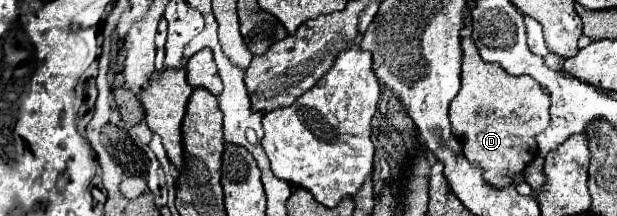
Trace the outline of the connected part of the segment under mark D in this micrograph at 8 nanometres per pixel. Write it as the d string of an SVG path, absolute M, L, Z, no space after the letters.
M472 37L462 39L462 87L450 103L450 125L462 143L464 157L482 167L484 179L494 187L508 187L514 175L538 155L536 135L548 127L550 97L528 75L514 77L496 63L482 61Z

